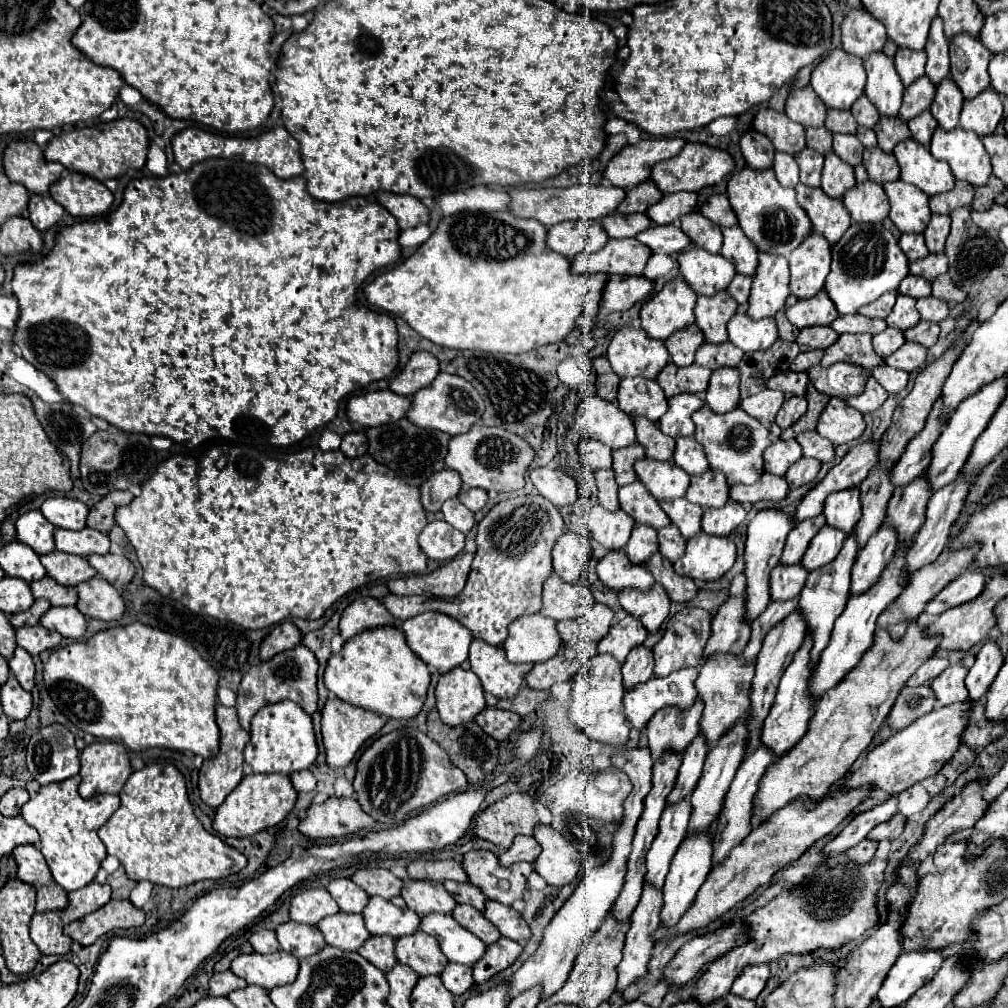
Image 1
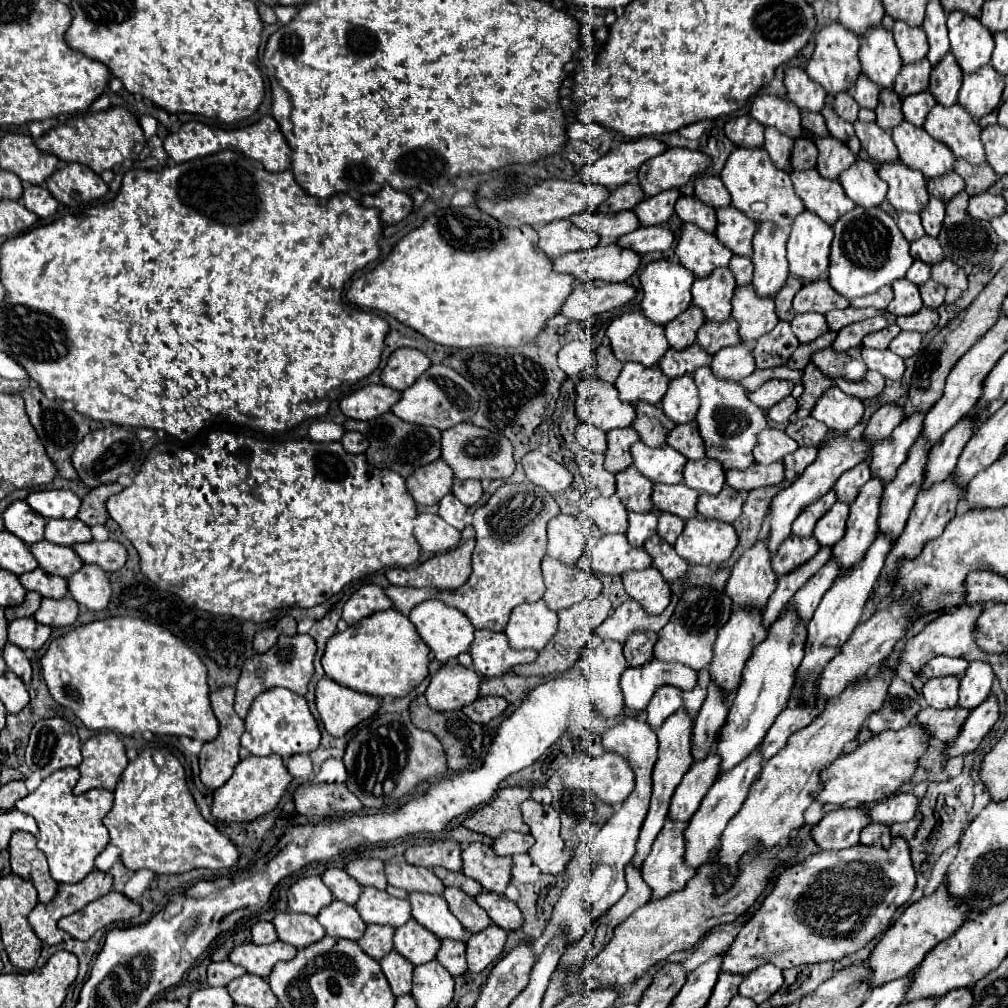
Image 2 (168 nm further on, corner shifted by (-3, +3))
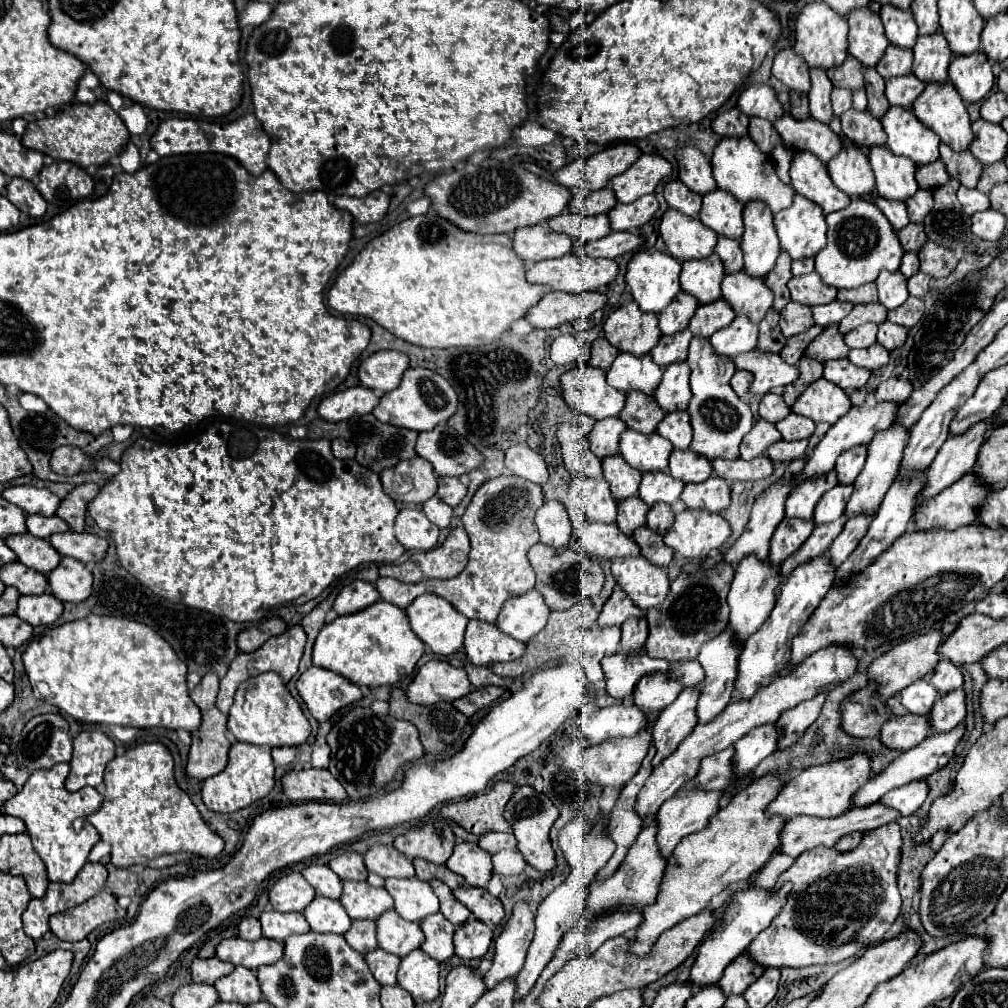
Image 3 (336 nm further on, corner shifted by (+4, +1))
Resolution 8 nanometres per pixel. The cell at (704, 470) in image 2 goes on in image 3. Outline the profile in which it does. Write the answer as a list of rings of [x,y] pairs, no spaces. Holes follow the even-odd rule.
[[[673,450],[669,456],[669,474],[683,482],[701,482],[711,476],[711,462],[693,450]]]

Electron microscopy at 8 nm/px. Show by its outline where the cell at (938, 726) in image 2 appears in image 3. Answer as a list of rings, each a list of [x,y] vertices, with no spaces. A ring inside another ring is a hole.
[[[905,714],[889,718],[889,722],[881,726],[879,740],[889,750],[905,752],[915,744],[919,744],[921,740],[925,740],[927,734],[929,734],[929,720],[925,716]]]

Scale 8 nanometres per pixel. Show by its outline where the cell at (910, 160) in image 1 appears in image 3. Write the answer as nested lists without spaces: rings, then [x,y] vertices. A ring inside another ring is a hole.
[[[889,108],[881,118],[887,132],[887,146],[893,154],[907,156],[915,164],[929,164],[939,158],[939,136],[925,128],[907,108]]]

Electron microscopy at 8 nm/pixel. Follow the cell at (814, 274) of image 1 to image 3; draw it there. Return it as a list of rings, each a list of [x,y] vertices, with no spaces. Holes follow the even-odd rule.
[[[795,194],[793,196],[793,204],[789,208],[777,212],[773,216],[773,222],[775,222],[775,228],[777,228],[777,236],[781,240],[781,248],[785,248],[791,254],[793,260],[815,256],[821,248],[825,248],[825,242],[827,242],[827,236],[825,236],[825,232],[827,232],[825,214],[809,198],[805,198],[801,194]]]

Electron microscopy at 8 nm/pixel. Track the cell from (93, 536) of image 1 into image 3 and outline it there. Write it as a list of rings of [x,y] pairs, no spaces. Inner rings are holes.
[[[25,516],[25,526],[27,532],[31,532],[37,538],[49,538],[51,534],[57,532],[67,532],[67,524],[65,520],[57,518],[57,516]]]

